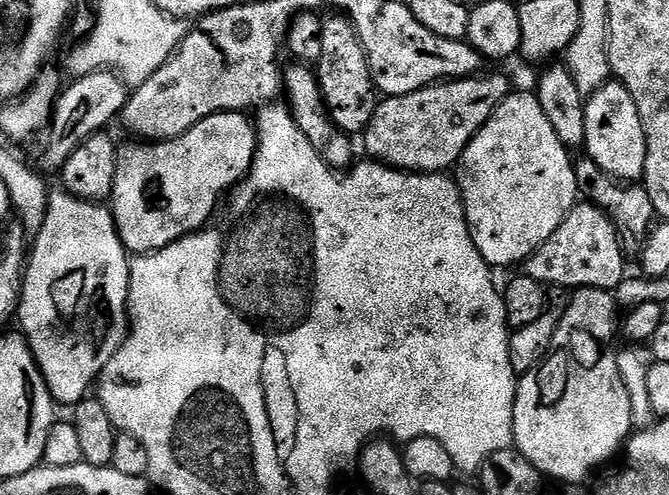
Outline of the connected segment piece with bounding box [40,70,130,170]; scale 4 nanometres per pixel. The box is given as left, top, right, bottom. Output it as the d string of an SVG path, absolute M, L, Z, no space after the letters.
M91 72L77 76L72 85L65 87L56 98L56 107L52 110L52 119L46 129L44 153L40 160L48 168L59 170L68 160L68 153L74 151L88 136L95 136L111 122L112 116L123 113L130 95L130 89L114 72Z

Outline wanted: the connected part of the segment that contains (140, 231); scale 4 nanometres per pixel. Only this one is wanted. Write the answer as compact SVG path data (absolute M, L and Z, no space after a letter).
M243 111L216 112L195 126L175 136L173 140L159 142L132 142L121 147L116 154L116 173L110 197L110 211L120 241L132 254L161 252L175 240L189 232L199 232L213 219L220 195L227 193L246 176L256 152L256 131L251 119Z

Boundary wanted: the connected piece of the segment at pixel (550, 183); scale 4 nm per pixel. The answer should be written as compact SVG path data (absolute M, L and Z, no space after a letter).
M531 91L520 92L517 96L516 93L509 94L460 155L460 163L454 168L454 179L460 186L468 229L474 238L474 246L478 246L478 254L482 254L493 269L523 265L544 245L546 238L562 226L568 211L578 203L572 169L574 160L568 156L571 156L569 149L558 142L558 134L554 134L546 114L542 114L542 106L538 106L538 98Z

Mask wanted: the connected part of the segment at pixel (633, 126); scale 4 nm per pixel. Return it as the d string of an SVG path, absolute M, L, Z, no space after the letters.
M619 82L603 84L585 99L584 109L586 138L583 151L615 180L639 181L646 166L646 134L638 106L634 106L634 98L630 98L630 90L626 90L626 86Z

